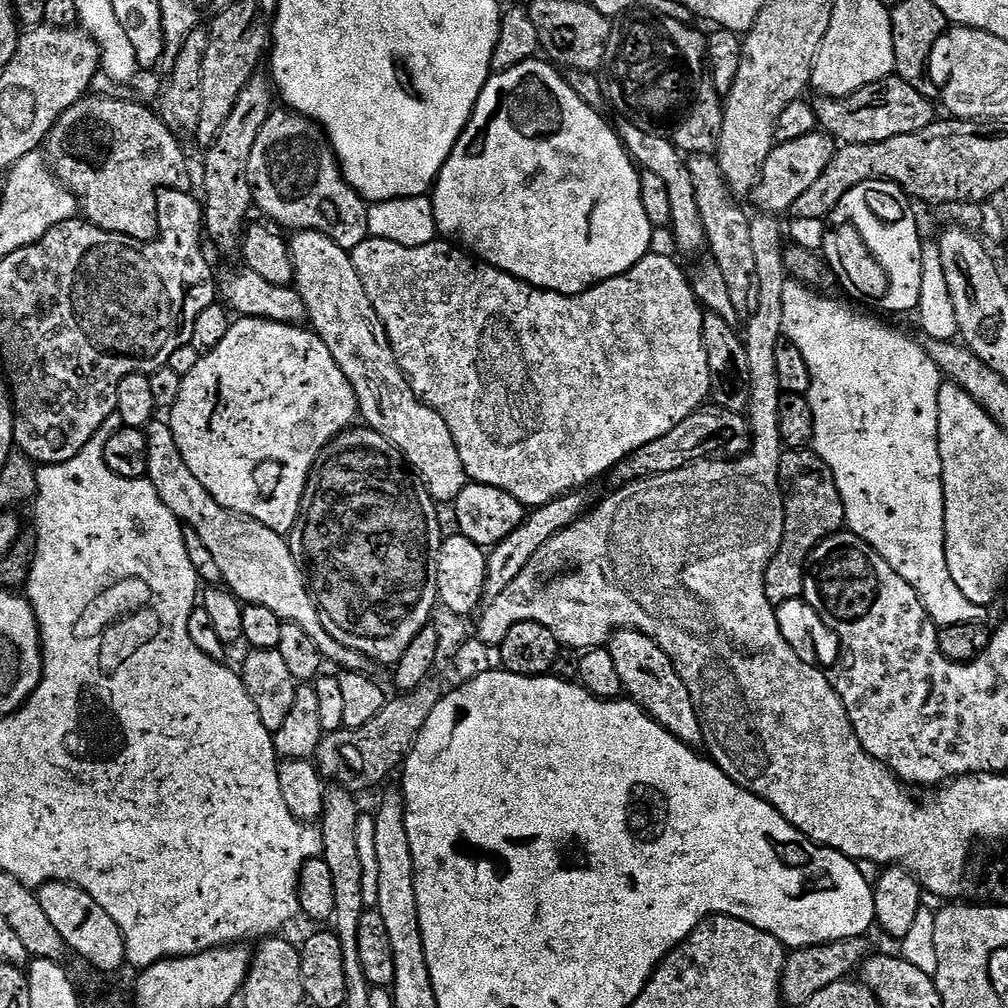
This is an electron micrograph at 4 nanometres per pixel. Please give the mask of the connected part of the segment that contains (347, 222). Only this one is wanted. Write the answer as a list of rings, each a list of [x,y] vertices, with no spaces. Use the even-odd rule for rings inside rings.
[[[273,110],[270,118],[266,118],[266,126],[258,133],[254,142],[254,150],[250,150],[250,186],[252,187],[252,203],[264,216],[273,220],[273,225],[281,229],[288,228],[292,232],[312,230],[318,234],[326,234],[338,246],[349,250],[362,246],[362,242],[369,239],[368,209],[369,201],[357,194],[346,182],[344,172],[340,169],[340,162],[336,152],[328,141],[328,135],[323,128],[307,116],[291,110]]]

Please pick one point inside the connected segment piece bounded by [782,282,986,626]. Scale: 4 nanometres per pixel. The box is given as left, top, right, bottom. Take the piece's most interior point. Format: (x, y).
(873, 395)

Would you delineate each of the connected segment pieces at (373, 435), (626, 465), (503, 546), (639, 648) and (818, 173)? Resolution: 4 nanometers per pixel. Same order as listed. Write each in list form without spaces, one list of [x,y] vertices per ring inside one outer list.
[[[353,426],[347,432],[332,439],[332,443],[324,449],[323,456],[316,462],[315,468],[308,476],[308,485],[304,491],[304,501],[300,504],[300,517],[296,519],[296,524],[292,527],[290,535],[287,537],[288,545],[292,551],[294,562],[304,573],[309,589],[316,601],[316,607],[320,610],[320,618],[324,622],[325,628],[333,633],[342,644],[347,644],[350,648],[355,648],[367,656],[369,661],[380,664],[395,666],[402,654],[406,654],[406,649],[423,628],[429,627],[432,616],[432,607],[437,607],[438,597],[436,594],[436,579],[438,578],[438,554],[440,546],[446,539],[446,532],[440,529],[440,516],[438,505],[432,499],[432,495],[420,485],[419,479],[406,467],[406,461],[400,451],[388,441],[381,432],[375,432],[373,428],[367,426]]]
[[[708,402],[690,418],[682,418],[670,434],[662,434],[662,438],[654,438],[654,442],[646,442],[637,452],[630,453],[622,463],[617,464],[610,473],[610,480],[616,488],[625,488],[635,480],[645,480],[658,474],[670,474],[674,470],[682,470],[699,460],[709,458],[739,458],[752,446],[752,431],[748,429],[748,421],[741,413],[731,412],[722,406]]]
[[[580,490],[568,492],[565,496],[559,496],[557,500],[552,500],[541,508],[531,509],[518,526],[518,530],[514,530],[514,534],[510,534],[501,544],[496,545],[487,553],[488,574],[484,595],[488,600],[498,598],[498,594],[502,594],[502,590],[506,590],[506,586],[510,586],[510,582],[514,582],[514,578],[522,574],[526,562],[530,562],[530,558],[534,558],[534,554],[538,554],[538,550],[542,550],[542,546],[550,542],[550,538],[566,530],[575,520],[580,519],[585,512],[589,511],[590,503],[588,504],[584,495],[585,493]]]
[[[626,628],[615,632],[606,645],[610,658],[614,658],[614,666],[618,670],[618,678],[622,678],[622,692],[627,699],[633,700],[647,716],[654,718],[674,738],[694,749],[704,743],[702,726],[696,713],[694,702],[690,698],[690,690],[686,690],[686,682],[678,674],[674,662],[646,634]]]
[[[823,130],[806,133],[793,141],[777,143],[762,166],[760,179],[752,190],[751,203],[756,203],[760,207],[759,211],[764,214],[787,213],[794,202],[798,202],[799,196],[810,190],[810,186],[814,186],[818,178],[822,178],[822,170],[830,166],[836,156],[837,147],[837,141]]]

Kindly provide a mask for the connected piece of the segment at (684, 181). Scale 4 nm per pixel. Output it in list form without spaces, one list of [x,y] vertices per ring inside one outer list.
[[[623,118],[617,120],[614,124],[616,135],[623,142],[628,155],[643,171],[655,174],[666,185],[666,190],[670,190],[670,227],[676,239],[677,253],[685,252],[686,255],[692,256],[695,252],[705,251],[706,230],[702,226],[702,214],[698,210],[698,198],[694,194],[694,181],[690,178],[685,153],[681,152],[667,135],[659,136],[653,132],[638,130],[638,126]]]

